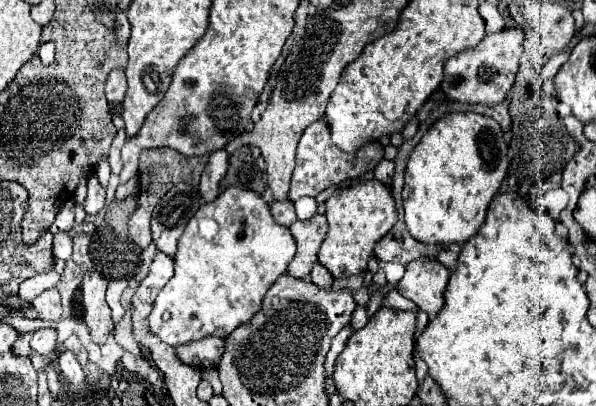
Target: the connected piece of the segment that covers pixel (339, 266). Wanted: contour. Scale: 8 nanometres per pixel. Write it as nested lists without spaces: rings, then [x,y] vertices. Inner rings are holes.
[[[360,180],[352,186],[336,190],[326,200],[328,234],[318,252],[318,262],[334,276],[348,278],[366,272],[368,260],[374,256],[374,246],[398,222],[398,212],[390,188],[378,180]]]

